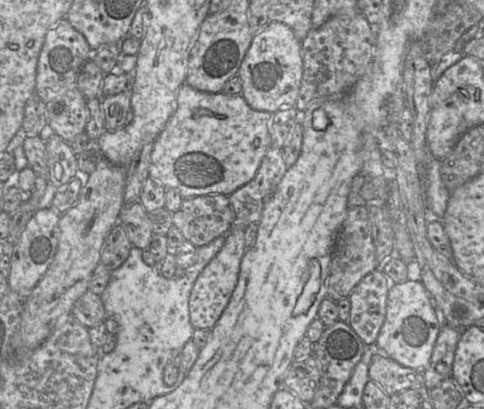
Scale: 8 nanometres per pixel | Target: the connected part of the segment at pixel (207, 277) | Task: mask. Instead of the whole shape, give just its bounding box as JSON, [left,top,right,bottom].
[189,228,247,330]

